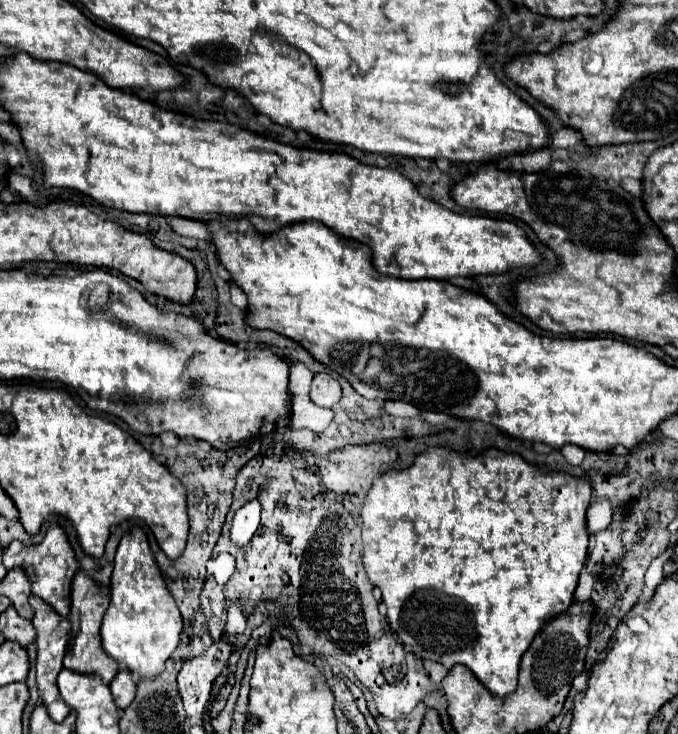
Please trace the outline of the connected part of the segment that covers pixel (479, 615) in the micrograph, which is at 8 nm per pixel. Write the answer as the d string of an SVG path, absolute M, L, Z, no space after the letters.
M488 448L478 456L460 456L448 450L428 450L416 458L412 468L400 472L386 472L378 476L372 488L366 494L362 506L362 566L368 580L382 590L382 602L388 608L388 622L398 640L410 646L412 654L422 660L440 662L444 668L452 668L454 664L468 666L474 676L496 696L506 696L516 690L518 684L518 666L522 654L528 650L532 638L538 630L552 620L554 616L568 610L572 604L572 594L578 586L578 576L586 560L588 552L588 530L586 530L586 510L592 502L592 488L586 478L578 480L574 476L564 476L566 472L556 472L550 468L532 466L522 460L518 454L500 452L496 448Z

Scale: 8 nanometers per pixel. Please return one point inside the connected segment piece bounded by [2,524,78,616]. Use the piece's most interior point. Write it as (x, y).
(50, 565)

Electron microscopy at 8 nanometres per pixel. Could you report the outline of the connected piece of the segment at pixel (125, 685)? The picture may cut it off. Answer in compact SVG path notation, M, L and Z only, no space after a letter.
M120 670L110 684L110 692L116 700L116 706L120 710L126 710L130 706L130 702L134 700L134 692L136 692L136 684L132 682L132 674L126 670Z

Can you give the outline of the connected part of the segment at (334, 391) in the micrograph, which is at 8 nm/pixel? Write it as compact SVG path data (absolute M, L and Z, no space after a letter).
M320 372L314 376L312 380L312 390L310 390L310 400L322 408L332 408L342 396L342 388L338 384L338 380L334 380L332 376Z

